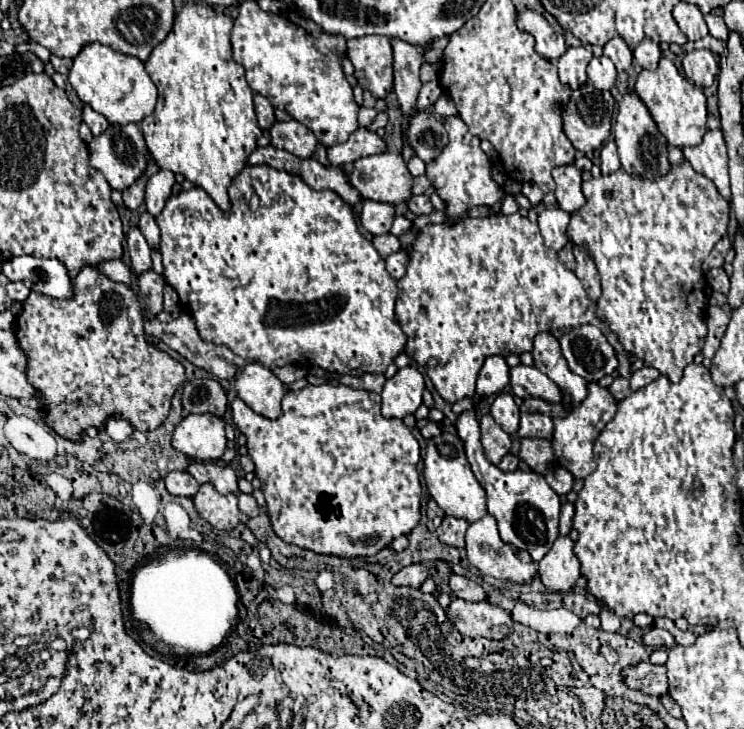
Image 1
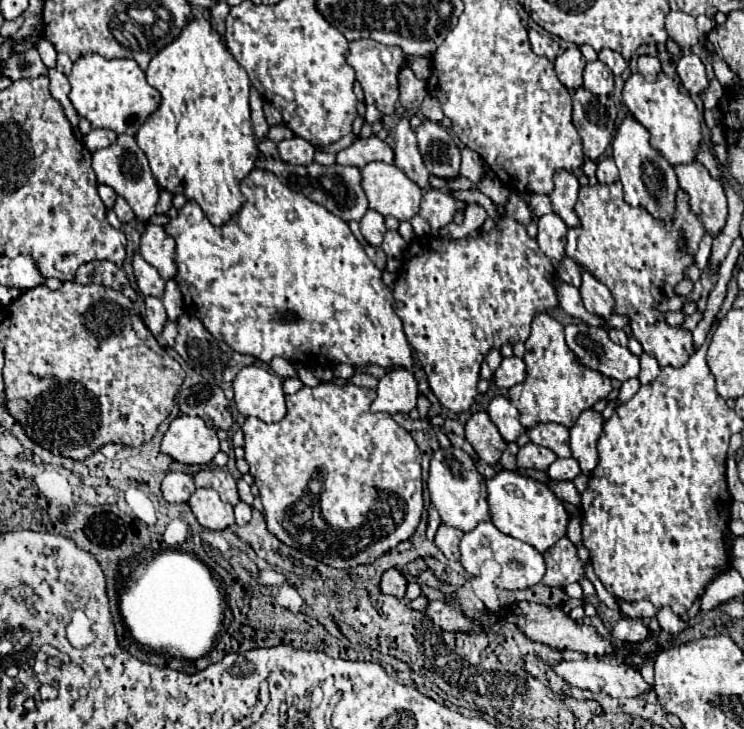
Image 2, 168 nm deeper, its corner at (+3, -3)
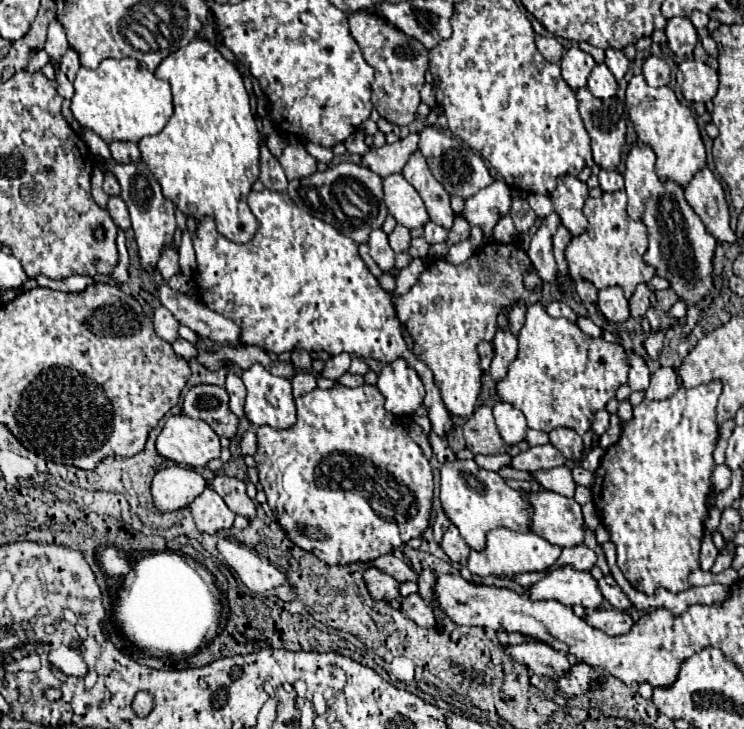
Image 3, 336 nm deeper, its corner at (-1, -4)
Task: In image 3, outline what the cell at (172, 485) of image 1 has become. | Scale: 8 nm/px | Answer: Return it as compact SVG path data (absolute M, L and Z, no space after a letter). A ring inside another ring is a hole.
M184 466L160 468L152 478L152 500L158 512L174 512L190 506L190 502L202 494L206 480L194 470Z

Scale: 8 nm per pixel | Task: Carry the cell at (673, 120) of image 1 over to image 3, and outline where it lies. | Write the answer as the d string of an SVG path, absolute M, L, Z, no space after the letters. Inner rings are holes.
M642 74L632 76L626 88L626 106L638 140L650 146L656 154L656 176L662 182L676 182L678 186L686 188L688 182L696 172L706 166L706 150L700 138L698 124L692 112L682 106L672 88L650 88Z

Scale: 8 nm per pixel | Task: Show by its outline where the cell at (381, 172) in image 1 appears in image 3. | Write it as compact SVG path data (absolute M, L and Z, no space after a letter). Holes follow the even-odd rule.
M392 174L384 178L384 196L388 212L406 228L422 228L430 218L416 188L402 176Z

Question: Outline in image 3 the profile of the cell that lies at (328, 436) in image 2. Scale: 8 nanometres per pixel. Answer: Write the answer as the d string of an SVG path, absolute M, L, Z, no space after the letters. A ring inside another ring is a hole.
M364 384L358 388L346 388L346 386L334 386L330 390L314 388L312 392L296 398L296 408L298 408L298 422L288 428L288 430L274 430L270 426L260 426L256 430L258 436L258 452L254 460L258 462L258 472L260 472L260 484L266 492L268 504L274 510L280 526L288 534L288 538L300 546L302 550L308 550L316 554L320 560L326 564L352 564L352 562L368 562L374 560L382 554L392 552L394 548L400 548L412 538L422 536L422 532L428 528L430 522L430 512L432 512L432 494L434 494L434 478L432 478L432 468L422 452L422 448L408 436L404 426L396 420L394 414L384 410L384 396L378 392L376 386Z

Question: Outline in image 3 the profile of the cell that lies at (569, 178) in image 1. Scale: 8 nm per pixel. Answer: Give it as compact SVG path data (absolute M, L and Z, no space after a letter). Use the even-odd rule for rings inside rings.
M560 176L558 186L550 198L554 204L554 212L560 216L562 224L572 232L572 236L584 234L588 228L588 220L582 208L588 198L588 186L576 176Z

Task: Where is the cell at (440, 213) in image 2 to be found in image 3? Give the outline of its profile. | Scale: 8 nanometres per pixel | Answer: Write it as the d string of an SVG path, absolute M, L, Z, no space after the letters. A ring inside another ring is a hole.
M496 180L494 184L486 186L484 190L480 190L478 194L466 200L464 216L470 226L476 226L482 230L484 244L494 242L492 230L502 216L510 214L510 204L512 204L510 188L506 186L506 182L500 182L500 180Z

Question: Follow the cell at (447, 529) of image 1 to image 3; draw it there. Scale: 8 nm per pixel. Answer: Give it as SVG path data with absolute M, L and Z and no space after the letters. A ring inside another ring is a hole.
M452 524L446 534L444 534L444 540L442 540L442 550L448 554L448 558L452 560L452 564L460 564L460 566L466 566L468 562L468 554L470 554L470 548L466 544L466 540L460 536L458 528Z

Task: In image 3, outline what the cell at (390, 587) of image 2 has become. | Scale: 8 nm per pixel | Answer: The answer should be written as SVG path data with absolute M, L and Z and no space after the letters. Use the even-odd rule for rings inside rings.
M372 566L364 570L364 582L368 584L368 592L374 600L390 602L390 600L398 598L400 582L396 582L392 576L388 576L388 574L372 568Z

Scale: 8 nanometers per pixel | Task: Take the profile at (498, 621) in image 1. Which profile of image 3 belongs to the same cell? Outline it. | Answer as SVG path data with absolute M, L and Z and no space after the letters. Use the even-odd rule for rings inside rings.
M410 594L410 596L402 598L400 612L404 612L404 616L408 616L410 620L414 620L422 628L434 628L434 626L438 626L438 622L434 620L434 614L430 610L430 606L418 594Z

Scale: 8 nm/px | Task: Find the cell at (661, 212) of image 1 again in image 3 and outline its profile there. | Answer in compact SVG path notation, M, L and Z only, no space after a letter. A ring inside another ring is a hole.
M602 194L600 198L588 198L584 206L588 218L588 230L582 236L576 236L566 248L568 276L570 280L590 280L598 290L608 286L620 286L626 298L632 296L634 288L642 282L648 282L654 276L654 268L644 264L642 254L648 248L648 234L642 222L630 220L626 214L626 194Z

